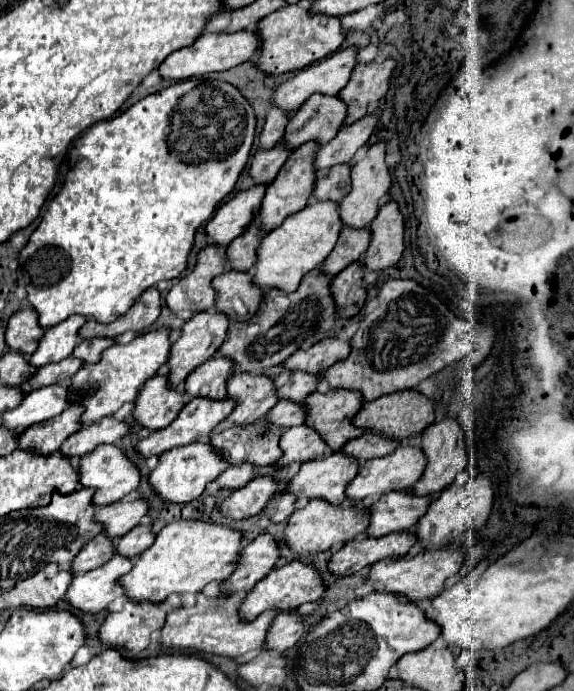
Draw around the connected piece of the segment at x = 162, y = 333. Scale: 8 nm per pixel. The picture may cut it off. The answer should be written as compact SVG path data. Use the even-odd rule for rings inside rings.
M159 329L145 335L135 337L127 345L111 345L101 353L99 363L95 365L83 365L79 373L75 373L69 383L69 397L71 405L77 401L83 405L83 415L79 419L81 425L91 425L95 421L101 421L109 415L113 415L123 403L133 401L133 393L137 393L137 385L143 385L149 377L153 377L159 367L165 363L165 357L169 357L169 331Z

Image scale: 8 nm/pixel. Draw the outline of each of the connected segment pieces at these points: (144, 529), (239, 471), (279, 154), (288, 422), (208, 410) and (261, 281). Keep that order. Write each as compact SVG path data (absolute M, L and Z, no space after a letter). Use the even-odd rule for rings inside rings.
M137 525L127 535L117 539L115 553L133 559L133 557L137 557L137 553L141 553L141 549L147 549L151 545L151 541L153 541L151 525Z
M245 463L231 465L217 477L217 483L221 485L221 489L239 489L251 481L251 475L253 475L253 465Z
M281 143L269 151L257 151L247 163L247 173L253 179L253 185L269 185L277 177L281 165L287 161L291 151L281 149Z
M279 401L269 413L267 413L267 421L275 427L295 427L301 425L301 403L299 405L291 405L291 401Z
M197 397L181 409L177 419L169 425L169 429L165 431L159 429L157 433L151 433L147 439L141 439L135 445L135 451L143 459L149 459L173 447L189 445L195 441L195 437L209 435L209 431L215 429L215 425L221 423L229 415L231 407L233 407L233 401L229 399L201 401L201 397Z
M311 201L305 209L289 215L273 233L261 239L257 247L257 261L253 265L253 285L259 289L279 289L291 293L301 279L313 271L333 251L337 235L341 231L341 219L337 219L337 203Z

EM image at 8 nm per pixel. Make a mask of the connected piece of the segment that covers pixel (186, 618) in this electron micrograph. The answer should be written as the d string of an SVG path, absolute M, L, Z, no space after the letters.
M239 593L237 597L203 597L197 595L197 605L191 609L175 609L167 615L167 623L161 629L159 641L165 647L171 647L175 651L187 651L187 653L209 653L219 657L237 657L253 649L261 649L261 641L265 641L265 627L269 627L269 613L265 617L257 617L257 621L243 623L237 621L237 605L245 599L245 593Z

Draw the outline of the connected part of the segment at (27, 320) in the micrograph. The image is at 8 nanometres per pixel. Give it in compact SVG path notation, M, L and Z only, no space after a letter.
M27 307L11 315L5 329L5 345L11 351L31 355L33 349L37 349L37 341L41 339L41 335L43 329L39 327L37 315L31 311L31 307Z

